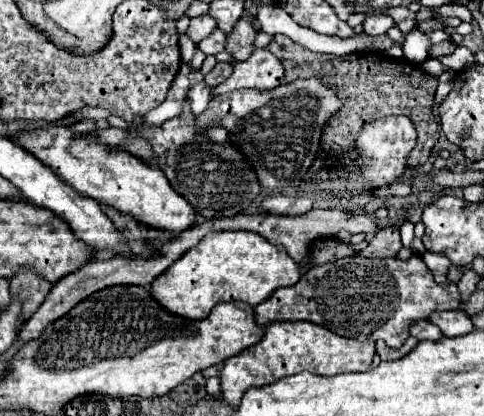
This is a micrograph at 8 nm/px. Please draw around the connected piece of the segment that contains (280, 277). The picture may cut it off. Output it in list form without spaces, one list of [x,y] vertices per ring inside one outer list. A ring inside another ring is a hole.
[[[212,231],[196,247],[186,251],[152,283],[152,293],[172,313],[188,319],[202,319],[216,303],[244,301],[258,305],[274,289],[294,285],[300,279],[300,265],[254,231]]]

